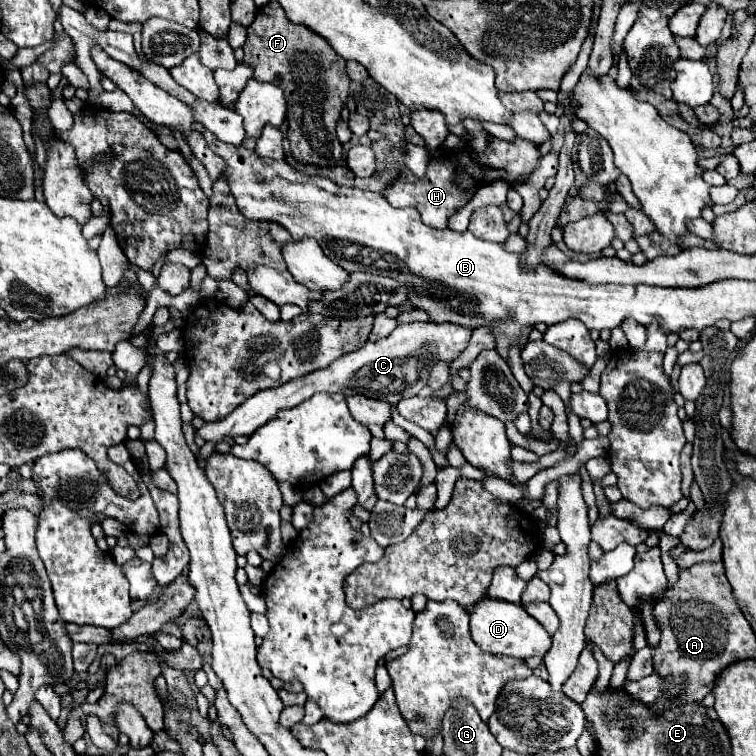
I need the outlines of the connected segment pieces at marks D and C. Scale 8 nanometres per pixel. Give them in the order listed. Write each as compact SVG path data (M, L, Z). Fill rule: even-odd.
M482 598L472 610L470 610L470 632L474 642L492 654L506 654L514 658L530 658L538 656L544 658L544 654L550 650L552 636L546 632L546 628L534 620L520 604L510 604L502 600L492 600L492 598Z
M414 322L414 324L396 326L396 330L388 338L378 342L366 342L360 350L340 356L328 368L312 372L310 376L298 376L298 380L290 380L290 384L256 392L246 402L242 402L230 416L226 416L220 422L206 422L196 432L204 440L212 440L212 442L222 442L224 436L230 436L230 438L250 436L250 432L254 432L256 428L272 420L278 410L294 408L318 392L340 394L344 398L362 394L362 396L370 396L390 404L398 404L398 400L416 396L420 388L426 386L430 368L436 362L440 360L452 362L454 356L458 356L466 348L466 344L470 342L470 336L472 336L470 328L462 328L460 324L450 324L450 322L446 324Z

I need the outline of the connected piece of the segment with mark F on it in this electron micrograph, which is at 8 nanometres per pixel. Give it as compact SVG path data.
M268 2L256 14L256 20L248 26L248 38L242 46L244 50L244 64L254 68L254 80L270 82L282 88L288 104L286 124L288 124L288 140L292 156L302 164L318 164L318 166L334 166L342 158L342 144L336 136L336 120L340 118L342 104L348 98L348 84L350 78L346 74L346 60L342 60L318 34L308 30L306 26L292 24L282 6L278 2Z

